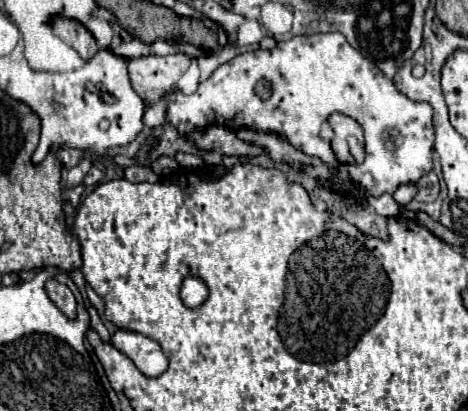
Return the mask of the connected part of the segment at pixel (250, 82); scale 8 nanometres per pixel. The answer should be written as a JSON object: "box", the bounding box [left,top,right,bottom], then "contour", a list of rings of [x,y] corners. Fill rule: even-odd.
{"box":[166,32,434,196],"contour":[[[340,32],[310,34],[310,36],[294,36],[294,38],[290,38],[290,40],[286,40],[286,42],[278,42],[272,50],[262,50],[262,48],[258,48],[258,50],[252,50],[252,52],[246,52],[246,54],[240,54],[240,56],[232,58],[230,62],[218,66],[218,68],[212,72],[212,76],[210,76],[208,80],[200,82],[198,88],[196,88],[196,92],[192,92],[192,94],[182,94],[182,92],[170,94],[170,96],[168,96],[168,108],[166,108],[166,120],[168,120],[172,126],[176,126],[180,132],[194,132],[194,126],[200,128],[200,126],[210,126],[210,124],[218,124],[218,126],[242,126],[242,128],[254,128],[254,130],[262,130],[262,132],[276,132],[276,134],[284,136],[292,146],[300,148],[302,152],[306,152],[306,154],[310,154],[310,156],[320,158],[322,162],[330,164],[332,168],[342,166],[342,168],[350,174],[350,178],[358,182],[358,186],[360,186],[362,190],[368,190],[368,192],[372,192],[374,196],[380,196],[380,194],[384,194],[384,192],[394,194],[394,190],[396,190],[400,184],[418,182],[420,176],[424,176],[428,170],[432,170],[432,146],[434,146],[432,106],[428,106],[428,102],[412,102],[408,96],[400,94],[400,90],[396,90],[394,82],[392,82],[388,76],[384,76],[382,70],[380,70],[374,62],[368,62],[368,58],[364,58],[358,50],[354,50],[354,48],[348,44],[348,40],[344,38],[344,34],[340,34]],[[262,82],[266,82],[268,88],[270,88],[270,96],[268,96],[268,98],[262,98],[262,96],[258,96],[258,92],[256,92],[256,86],[262,84]],[[336,112],[354,118],[354,120],[362,126],[362,130],[364,130],[364,146],[366,146],[366,154],[364,154],[364,160],[362,160],[362,162],[340,164],[340,162],[336,160],[336,156],[334,156],[330,142],[326,140],[323,141],[320,138],[319,134],[322,124],[328,122],[328,118],[330,118],[332,114],[336,114]]]}

